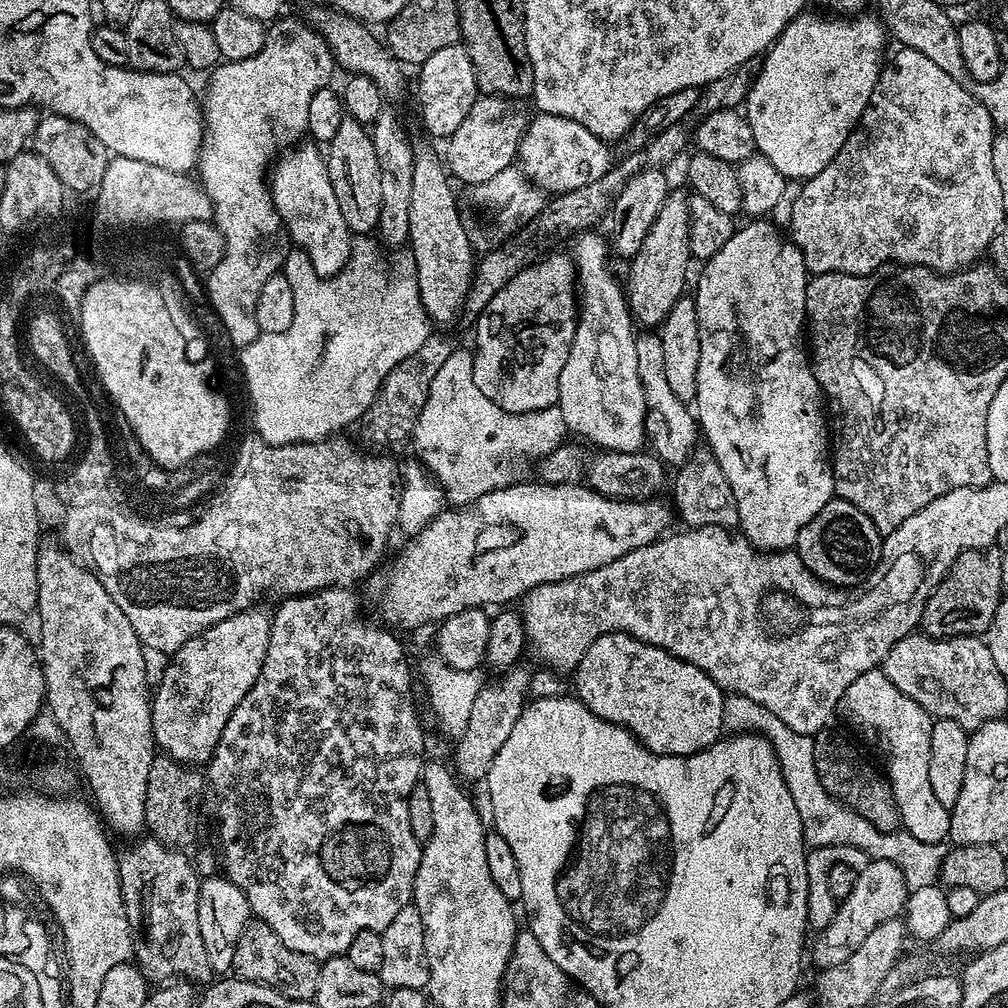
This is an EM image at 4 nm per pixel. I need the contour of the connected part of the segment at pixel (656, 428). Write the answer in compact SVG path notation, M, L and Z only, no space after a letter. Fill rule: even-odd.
M644 330L637 335L638 378L642 378L642 390L646 394L646 422L644 432L651 451L665 465L681 466L691 459L698 448L698 421L693 409L670 390L666 379L666 354L662 354L662 338L659 331ZM652 444L652 447L651 447Z

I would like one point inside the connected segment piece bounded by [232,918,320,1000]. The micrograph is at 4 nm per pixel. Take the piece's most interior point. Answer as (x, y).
(262, 958)

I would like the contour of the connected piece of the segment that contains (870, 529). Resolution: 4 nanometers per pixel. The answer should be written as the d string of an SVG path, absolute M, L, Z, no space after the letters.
M833 498L826 506L822 506L822 510L813 520L802 526L794 550L819 580L825 580L826 583L838 588L854 588L857 584L864 583L868 573L880 560L881 543L882 533L876 529L874 522L870 522L870 518L866 518L866 514L862 514L862 510L858 510L858 506Z

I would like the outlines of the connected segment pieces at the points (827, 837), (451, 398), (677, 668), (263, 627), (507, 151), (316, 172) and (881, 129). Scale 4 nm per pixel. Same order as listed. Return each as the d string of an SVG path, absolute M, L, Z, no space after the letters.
M820 779L816 781L816 784L790 784L788 787L790 789L790 796L793 798L794 804L797 807L798 816L801 819L804 841L809 847L816 850L828 850L839 847L858 849L862 850L868 856L869 860L894 862L902 870L908 889L911 892L939 881L942 862L949 850L947 843L921 842L903 828L896 829L892 832L878 830L866 818L834 799L825 790L825 787L822 786Z
M453 350L450 358L439 367L410 437L410 445L416 451L415 459L424 465L432 479L442 487L445 497L456 506L474 502L482 498L482 494L490 494L499 488L509 488L512 484L527 481L528 471L534 468L528 460L543 460L565 443L569 435L566 418L562 418L559 406L543 408L540 412L507 412L502 410L502 406L490 402L490 398L486 398L486 394L482 394L474 383L472 357L471 351Z
M611 632L594 642L582 654L582 662L574 670L575 695L586 707L611 724L622 726L635 736L646 750L659 756L689 756L703 752L721 739L724 726L725 693L698 666L670 654L653 644L642 642L625 632Z
M253 606L210 626L186 641L177 652L171 653L169 660L172 661L165 666L160 685L157 688L155 685L152 696L152 733L157 749L163 755L189 766L204 766L212 759L218 738L222 738L226 722L230 722L230 714L234 714L238 702L246 698L262 670L262 662L270 646L271 625L271 615L267 611L264 613L260 606Z
M483 94L476 97L474 106L470 106L470 114L462 121L462 126L454 130L452 136L447 137L448 156L446 152L446 167L457 181L462 180L469 186L485 184L494 178L494 174L499 174L502 170L513 167L517 163L520 154L520 143L528 129L530 111L523 99L512 100L508 96L485 96Z
M312 142L301 143L285 152L288 153L275 161L270 172L274 206L288 231L289 241L307 254L316 273L325 278L337 276L352 256L354 234L346 226L346 218L342 218L334 186L330 186L325 153Z
M901 47L897 51L893 56L891 53L890 59L881 67L880 77L874 86L874 94L870 94L870 102L856 128L846 138L842 150L838 150L838 154L828 163L826 170L802 183L801 193L798 194L798 200L793 208L790 239L800 249L809 273L841 272L861 276L891 263L917 264L941 274L959 272L961 268L971 268L987 253L994 234L999 232L1005 223L1006 213L1002 210L1002 186L998 182L998 177L994 175L992 157L994 125L983 99L958 86L958 82L954 82L941 67L930 62L930 59L926 58L925 54L920 54L918 50Z

